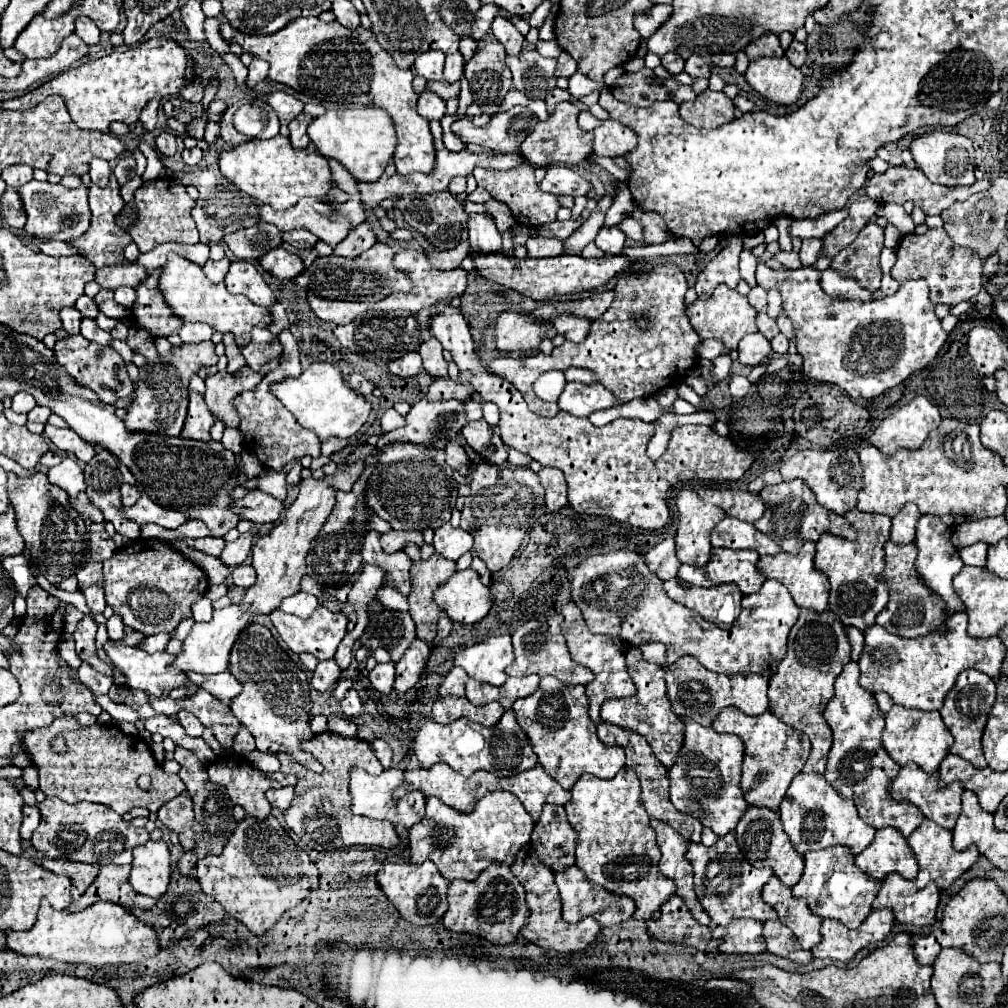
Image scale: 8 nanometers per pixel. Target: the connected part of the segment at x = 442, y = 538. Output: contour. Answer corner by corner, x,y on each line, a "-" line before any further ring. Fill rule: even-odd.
447,522
435,530
433,546
435,546
435,552
439,552
441,556
449,560
457,560
473,548
473,536
461,528
453,528

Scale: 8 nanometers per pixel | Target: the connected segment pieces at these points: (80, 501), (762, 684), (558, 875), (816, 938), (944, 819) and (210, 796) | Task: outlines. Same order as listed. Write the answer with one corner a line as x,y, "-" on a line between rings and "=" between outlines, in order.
83,492
81,496
77,496
77,498
71,498
69,502
71,502
71,506
73,506
81,516
87,516
91,522
101,522
101,524
105,524
103,512
87,498
85,492
=
681,656
673,664
671,674
665,674
665,682
667,682
667,696
673,704
675,714
701,722
703,726
711,726
711,722
727,706
739,708
741,712
749,716
759,716
767,712
769,708
769,700
767,700
769,680
763,674
747,674
747,676
745,674
729,674
729,676
717,674
707,670
693,656
=
575,864
567,866
561,872
555,872
555,884
557,884
559,894
561,894
563,918
567,922
579,922
585,916
593,916
601,926
615,926
619,922
631,918
633,912
635,912
635,902
629,896
617,896
617,894
613,894
613,892
597,886
597,884
587,882
585,874
=
773,876
763,886
763,900
777,910
779,920
787,928
791,928
791,932
795,934
795,938
805,950
811,950
821,942
821,934
819,934
821,918
817,918
809,910
805,898
793,898
791,888
789,886
785,888
785,884
779,878
=
913,762
905,764
899,770
899,774
897,774
897,778
893,780
893,786
891,786
891,796
893,798
907,800
907,802
915,804
923,812
923,816
927,816
929,820
937,822
939,826
943,826
947,830
953,830
953,826
957,822
957,816
961,812
961,794
963,794
961,782
953,782
949,786
941,786
941,778
939,778
937,772
927,774
=
175,746
175,760
181,764
179,776
187,786
187,794
191,796
193,804
195,804
195,848
191,852
185,852
179,860
179,872
189,876
191,870
195,868
197,860
205,858
207,854
221,854
227,838
231,836
231,832
235,830
235,818
233,818
233,802
229,802
227,792
223,786
218,786
209,782
207,770
205,766
199,762
197,754
193,750
187,750
183,746

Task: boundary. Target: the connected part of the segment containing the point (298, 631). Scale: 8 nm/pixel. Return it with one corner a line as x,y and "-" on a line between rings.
317,606
315,612
307,618
307,620
301,620
299,616
293,616
293,614
285,614
285,612
279,612
275,610
271,616
271,622
273,626
277,628
279,636
285,640
285,644
293,650
293,652
311,652
315,654
319,660
329,660
335,656
335,650
339,646
339,642
344,638
347,632
348,618
342,613
333,613
325,606

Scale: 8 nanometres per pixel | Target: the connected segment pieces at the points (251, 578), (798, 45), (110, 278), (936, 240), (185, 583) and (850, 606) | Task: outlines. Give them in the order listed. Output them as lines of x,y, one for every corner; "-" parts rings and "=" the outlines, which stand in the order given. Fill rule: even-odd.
241,564
241,566
235,566
233,574
231,574
231,582
235,586
241,586
241,588
249,588
253,582
255,582
255,570
251,564
=
793,40
793,44
785,50
785,56
793,62
793,66
801,68
801,66
805,64
805,60
807,60
807,50
805,50
805,44
803,44
803,42
=
117,264
117,266
103,266
95,272
95,282
101,288
115,290
119,286
135,288
141,280
147,278
147,272
139,264
=
943,228
927,230
923,236
907,234
901,244
897,246
897,262
891,270
891,276
899,282
911,280
911,278
923,278
927,280
931,288
931,302
933,304
949,304
955,306
957,302
971,300
981,290
981,270
983,262
977,254
969,248
957,246
949,234
945,234
=
137,538
129,546
119,548
103,562
105,600
119,614
125,626
143,634
171,632
183,618
191,618
191,604
209,588
209,580
201,568
185,560
175,548
161,540
=
857,508
849,510
845,518
857,530
857,538
847,540
825,532
817,542
815,566
821,572
825,572
831,582
829,610
841,618
843,626
857,626
859,630
865,630
875,622
875,616
885,608
889,600
887,584
881,582
881,576
883,576
883,556
885,556
883,546
889,540
891,518
885,514
861,512

